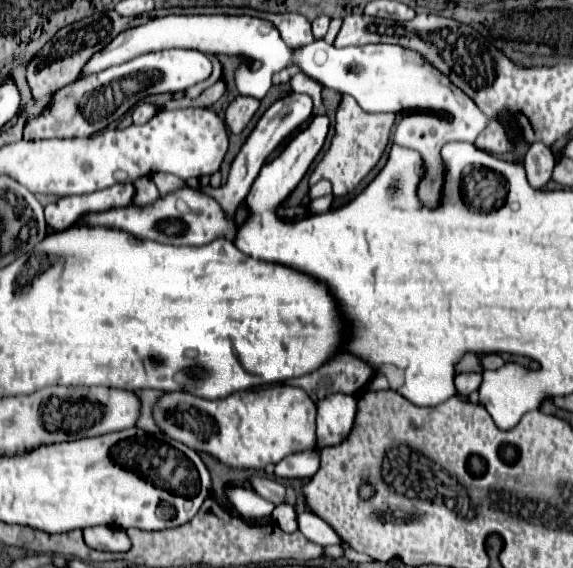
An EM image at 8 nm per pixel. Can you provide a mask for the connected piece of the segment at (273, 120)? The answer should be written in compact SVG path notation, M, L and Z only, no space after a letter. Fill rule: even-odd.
M291 92L289 96L277 100L273 106L269 106L269 110L261 116L261 120L257 122L255 130L249 134L247 142L243 144L243 148L239 150L239 154L235 156L233 164L231 164L231 172L229 172L229 180L225 186L213 190L209 188L209 194L215 196L215 200L223 206L223 210L227 214L235 214L237 206L247 198L249 190L251 190L251 184L253 180L257 178L261 166L265 164L267 156L287 138L287 134L291 134L293 130L297 130L305 120L309 120L309 116L313 114L313 100L307 96L307 94L297 94L297 92Z

